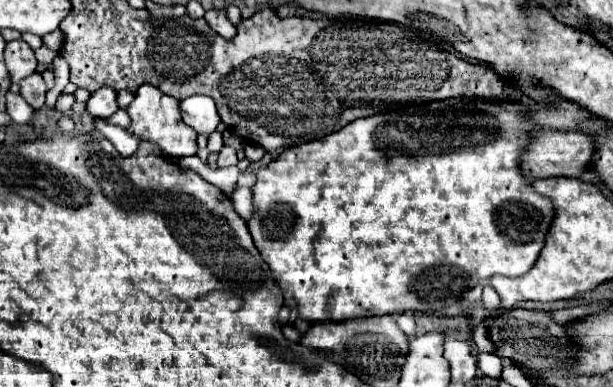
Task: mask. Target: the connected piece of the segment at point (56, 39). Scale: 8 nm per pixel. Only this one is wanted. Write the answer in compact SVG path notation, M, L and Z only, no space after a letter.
M60 29L48 33L42 37L43 44L49 49L60 51L63 45L63 34Z

